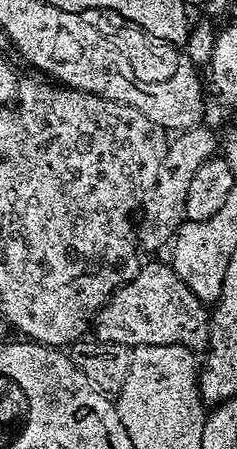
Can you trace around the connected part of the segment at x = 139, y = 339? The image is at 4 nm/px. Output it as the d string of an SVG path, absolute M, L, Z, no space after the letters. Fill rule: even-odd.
M144 263L138 274L129 283L122 284L95 313L93 336L103 344L123 344L132 350L147 346L165 346L166 344L180 344L182 348L203 350L211 343L211 317L208 305L199 300L193 294L193 290L189 290L189 286L185 286L185 282L181 282L181 278L170 263Z

